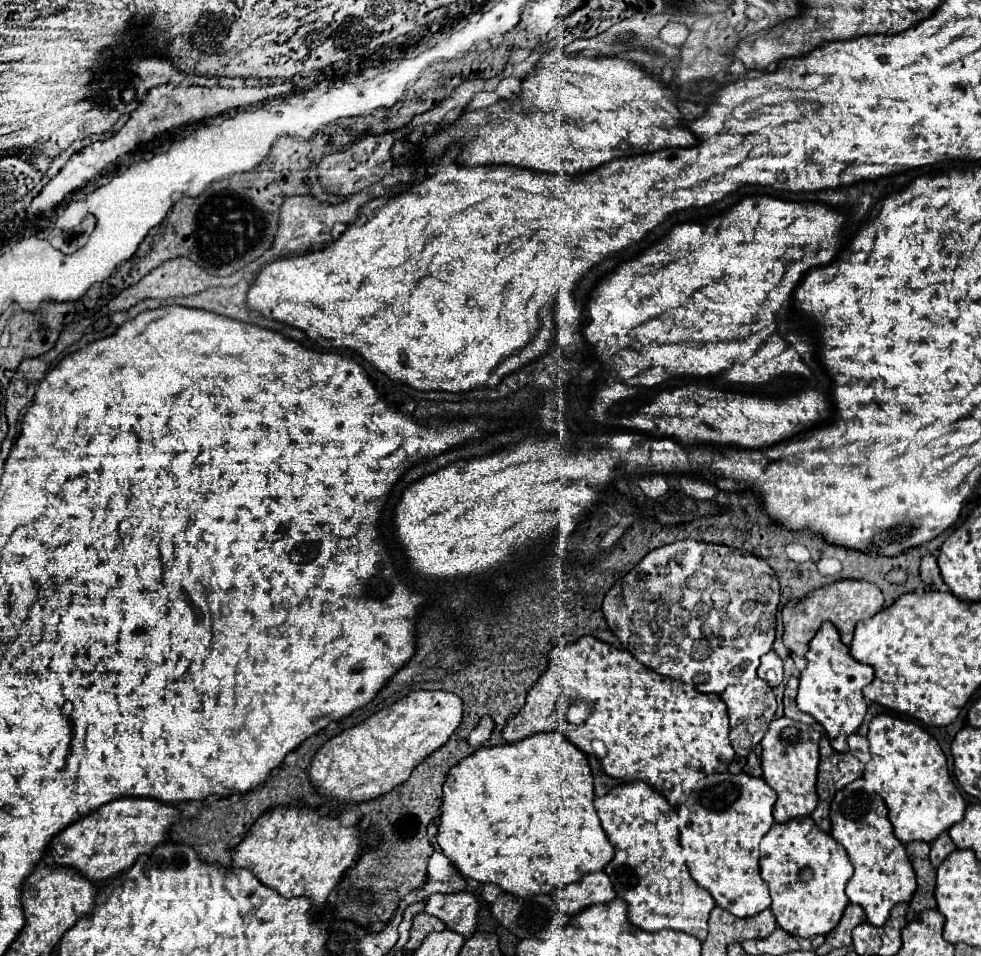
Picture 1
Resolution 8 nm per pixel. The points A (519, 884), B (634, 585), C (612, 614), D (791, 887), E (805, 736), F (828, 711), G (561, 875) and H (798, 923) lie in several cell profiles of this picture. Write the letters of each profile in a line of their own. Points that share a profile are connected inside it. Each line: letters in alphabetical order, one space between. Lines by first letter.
A G
B C
D H
E
F

